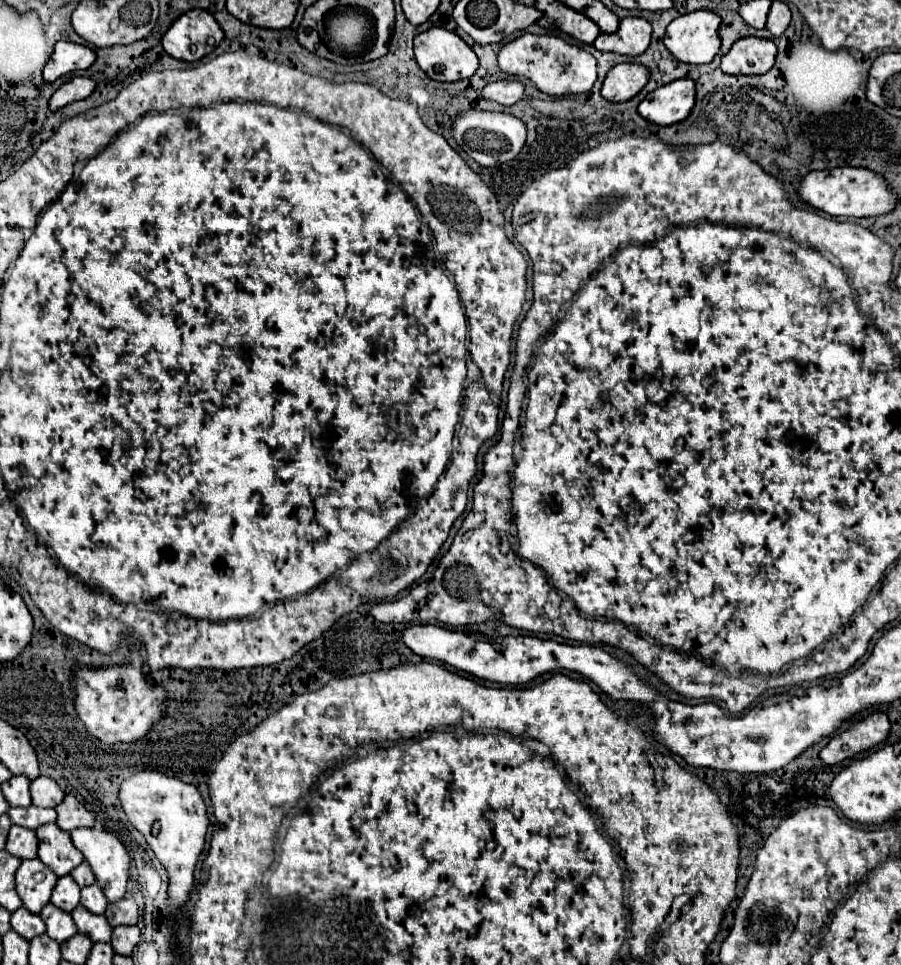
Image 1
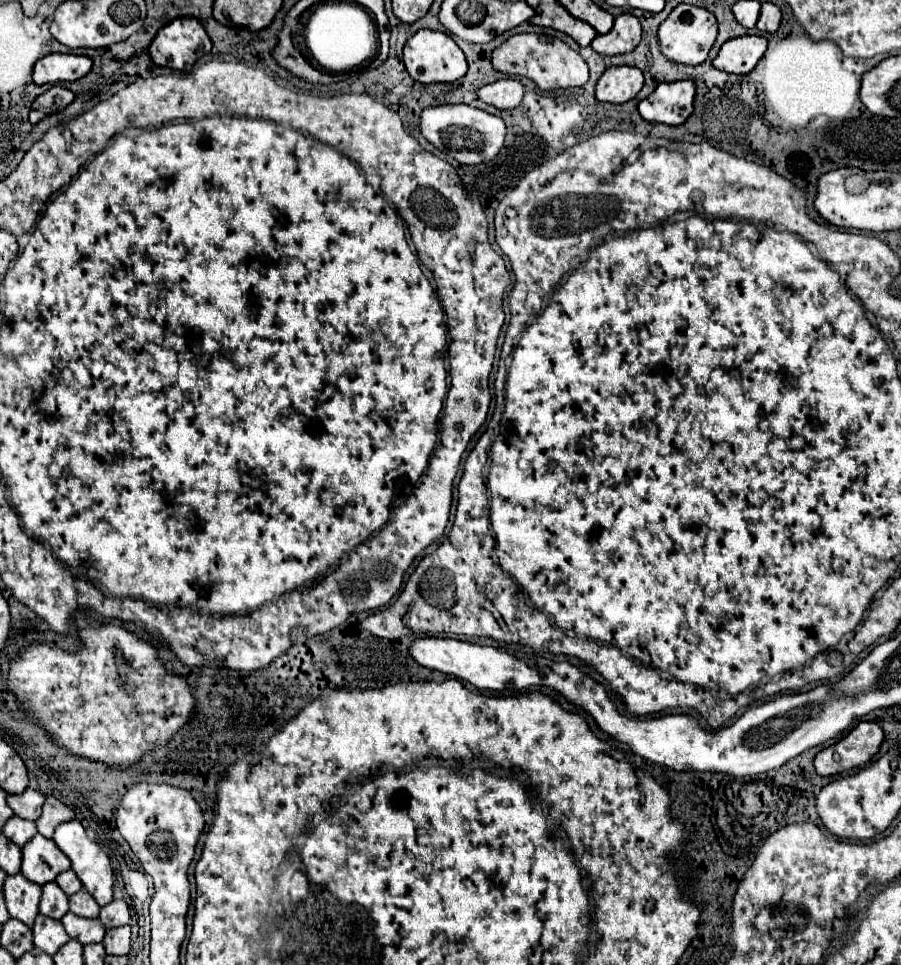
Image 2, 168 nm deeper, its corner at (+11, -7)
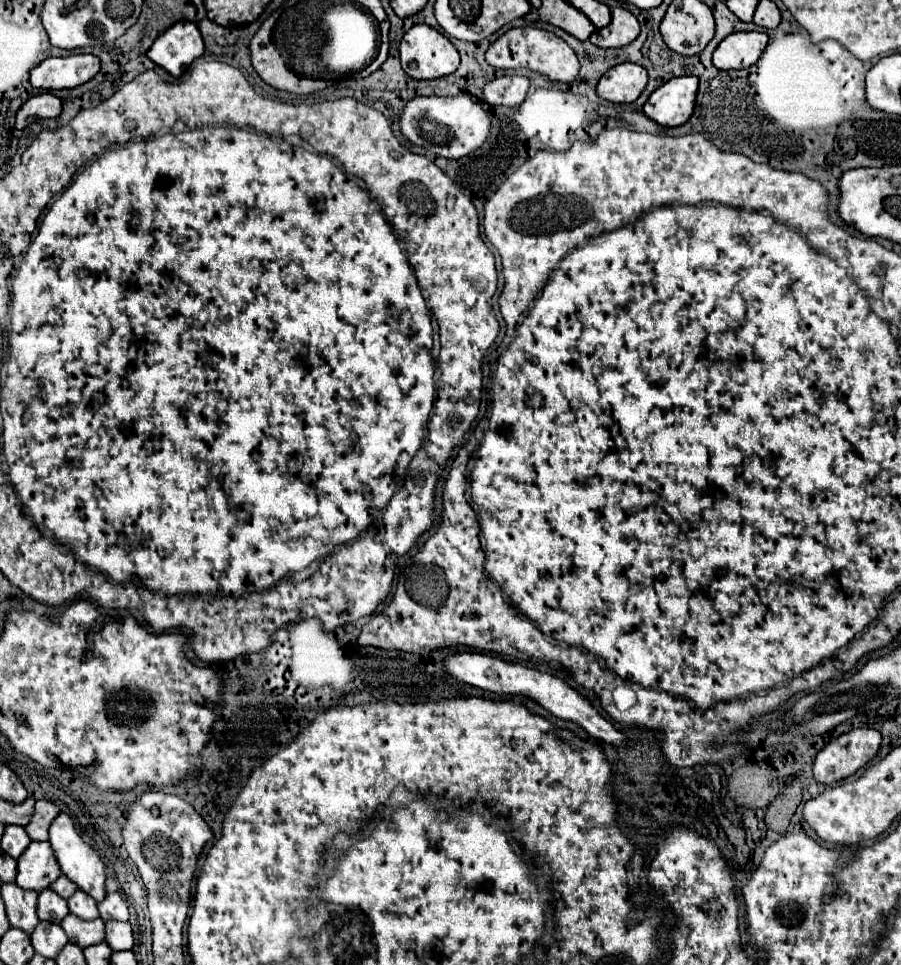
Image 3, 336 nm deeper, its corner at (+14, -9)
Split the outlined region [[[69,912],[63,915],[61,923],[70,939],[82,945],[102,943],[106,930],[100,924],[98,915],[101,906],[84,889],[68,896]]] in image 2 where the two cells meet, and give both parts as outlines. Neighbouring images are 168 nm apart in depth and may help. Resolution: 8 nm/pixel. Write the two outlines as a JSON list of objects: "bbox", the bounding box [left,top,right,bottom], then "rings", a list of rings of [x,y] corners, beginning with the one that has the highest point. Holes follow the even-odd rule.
[{"bbox":[68,889,101,918],"rings":[[[84,889],[68,896],[69,912],[78,917],[98,918],[101,906]]]},{"bbox":[61,912,106,945],"rings":[[[67,912],[61,918],[61,923],[70,939],[76,939],[82,945],[102,943],[106,930],[100,924],[99,918],[78,917]]]}]

